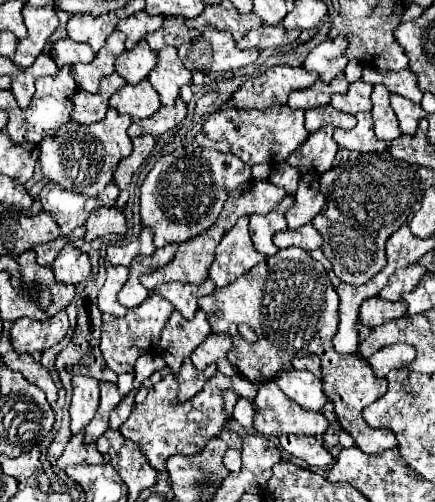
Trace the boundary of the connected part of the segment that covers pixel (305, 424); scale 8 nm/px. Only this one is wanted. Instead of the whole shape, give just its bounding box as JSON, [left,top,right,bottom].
[254,381,328,437]

